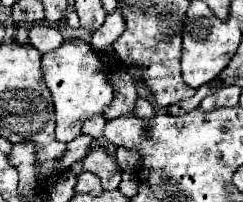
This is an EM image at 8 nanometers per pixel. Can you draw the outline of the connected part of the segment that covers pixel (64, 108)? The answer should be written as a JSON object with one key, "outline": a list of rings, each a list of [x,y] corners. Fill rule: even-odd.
{"outline":[[[70,38],[54,52],[42,54],[42,74],[52,92],[56,110],[56,140],[70,142],[80,136],[84,122],[96,114],[102,114],[112,102],[114,88],[108,78],[110,70],[110,64],[104,62],[102,56],[82,38]]]}

